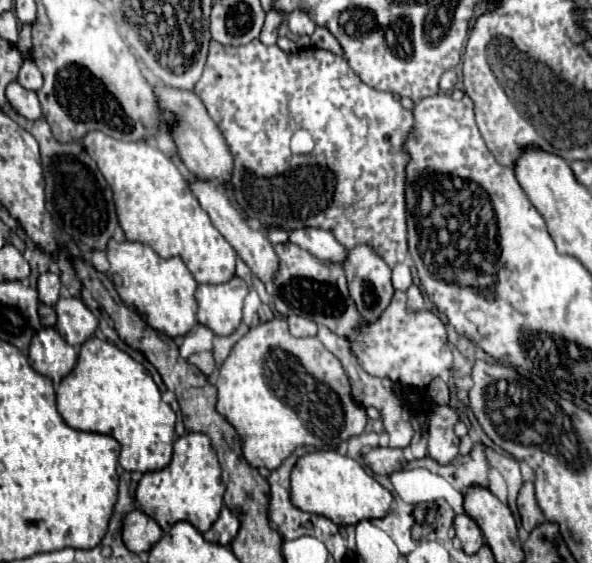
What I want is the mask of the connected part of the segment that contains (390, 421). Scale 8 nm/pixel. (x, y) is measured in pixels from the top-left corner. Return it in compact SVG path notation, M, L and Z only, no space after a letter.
M325 326L319 328L319 334L317 334L317 336L319 336L319 340L323 342L323 346L343 364L343 370L345 370L349 382L351 382L351 388L353 388L353 398L355 398L361 406L365 406L365 408L373 406L373 408L377 408L377 410L381 412L381 420L383 420L385 432L389 434L389 446L391 446L391 448L405 448L405 446L409 446L409 442L411 442L411 438L413 438L413 426L409 424L409 410L407 410L407 406L405 406L401 388L395 386L395 382L391 382L389 378L377 378L377 376L367 374L367 372L359 366L357 356L351 352L351 342L349 342L347 338L333 334L333 332L331 332L329 328L325 328Z

